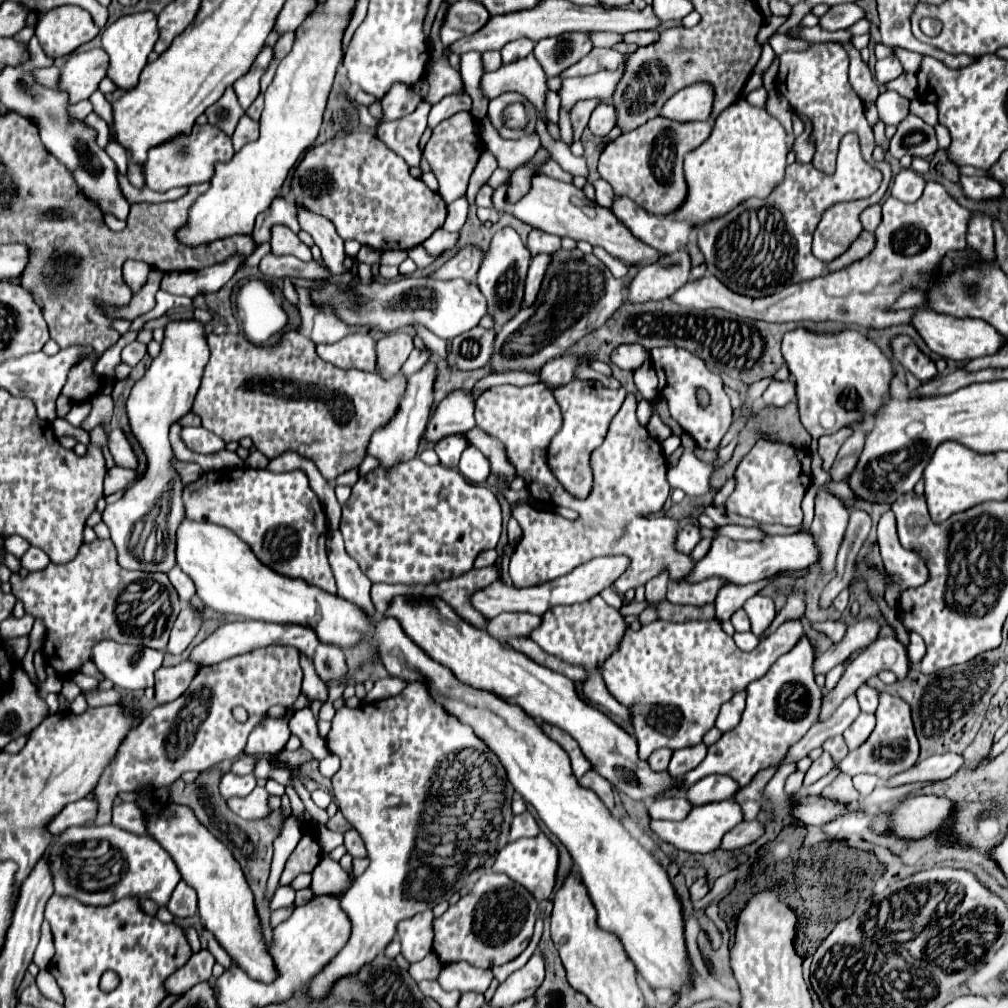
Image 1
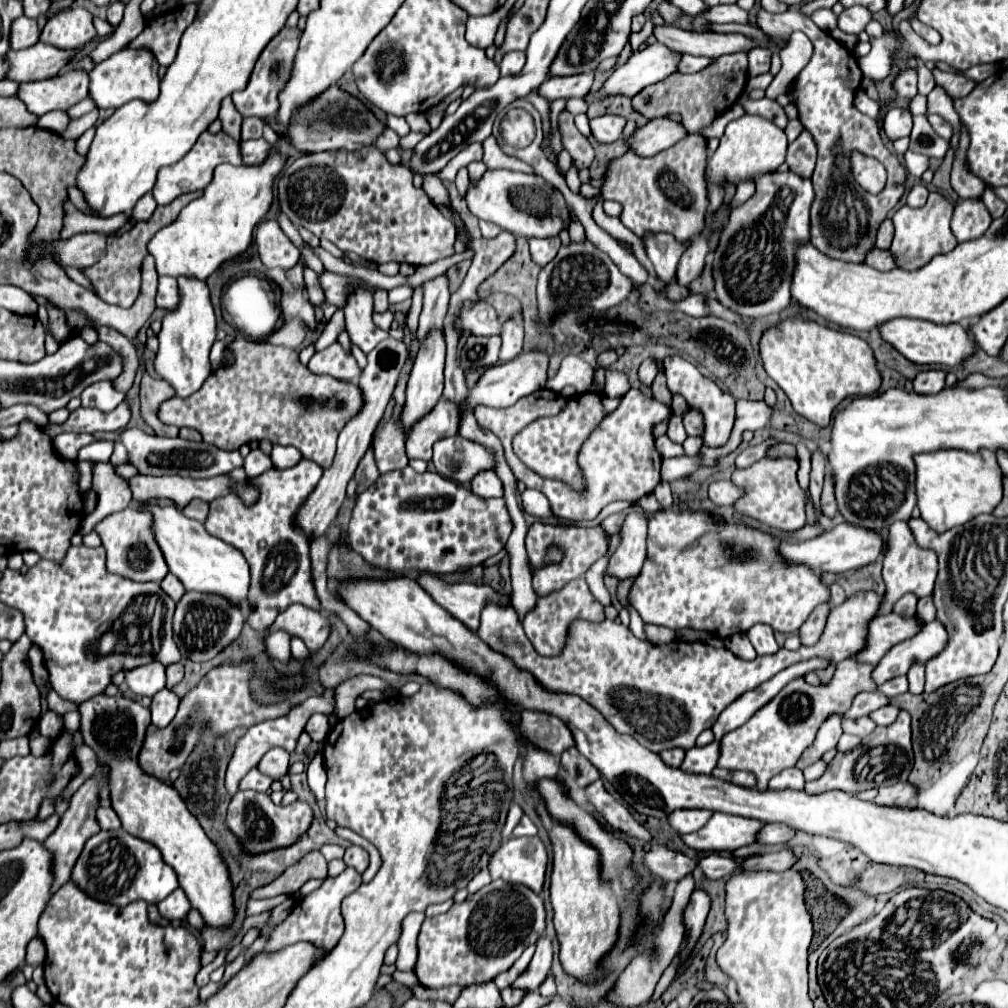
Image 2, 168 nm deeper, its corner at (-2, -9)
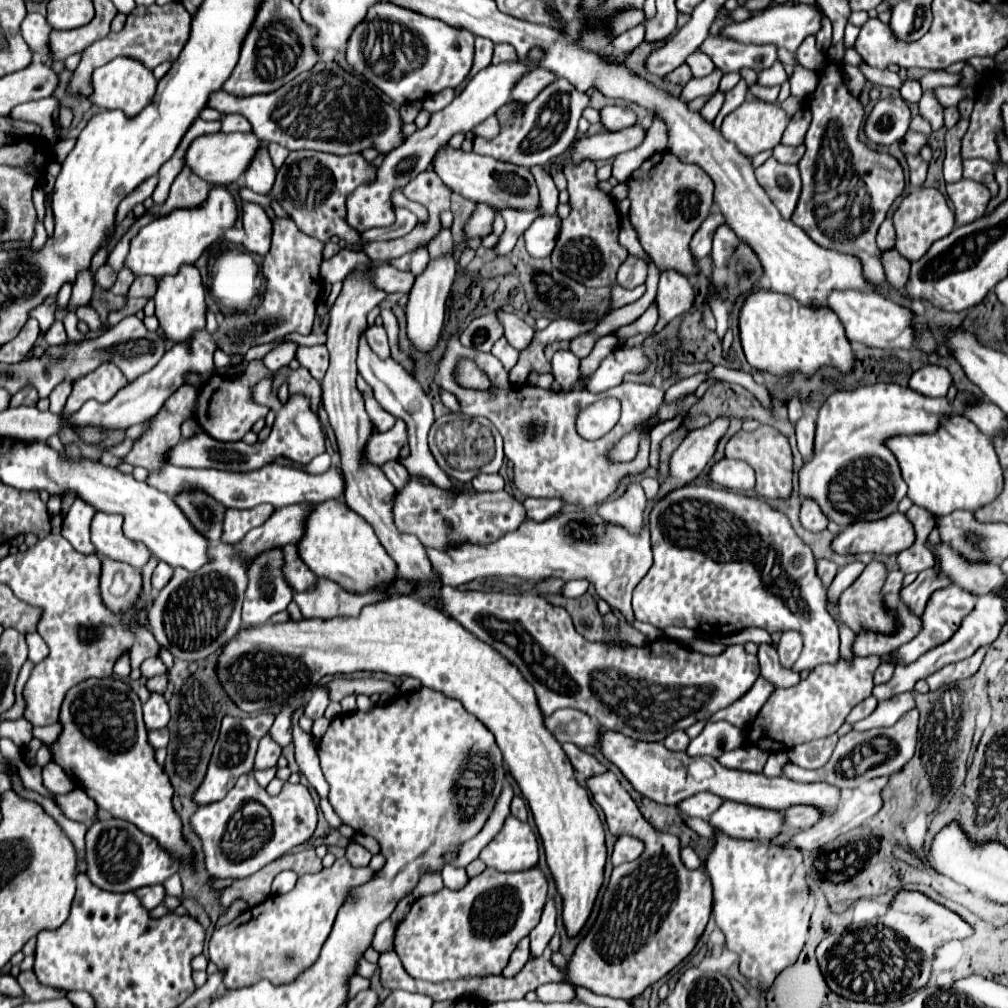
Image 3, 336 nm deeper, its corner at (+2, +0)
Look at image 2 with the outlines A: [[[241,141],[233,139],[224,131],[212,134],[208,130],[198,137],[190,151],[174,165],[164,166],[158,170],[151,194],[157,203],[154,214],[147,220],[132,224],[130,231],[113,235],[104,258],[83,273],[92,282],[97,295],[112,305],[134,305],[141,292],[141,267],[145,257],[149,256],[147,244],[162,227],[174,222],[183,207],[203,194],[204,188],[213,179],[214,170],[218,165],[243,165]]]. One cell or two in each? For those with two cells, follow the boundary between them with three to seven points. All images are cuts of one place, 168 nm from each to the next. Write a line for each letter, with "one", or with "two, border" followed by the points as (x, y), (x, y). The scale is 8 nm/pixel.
A: two, border (202, 190), (196, 189), (183, 192), (170, 202), (157, 206)

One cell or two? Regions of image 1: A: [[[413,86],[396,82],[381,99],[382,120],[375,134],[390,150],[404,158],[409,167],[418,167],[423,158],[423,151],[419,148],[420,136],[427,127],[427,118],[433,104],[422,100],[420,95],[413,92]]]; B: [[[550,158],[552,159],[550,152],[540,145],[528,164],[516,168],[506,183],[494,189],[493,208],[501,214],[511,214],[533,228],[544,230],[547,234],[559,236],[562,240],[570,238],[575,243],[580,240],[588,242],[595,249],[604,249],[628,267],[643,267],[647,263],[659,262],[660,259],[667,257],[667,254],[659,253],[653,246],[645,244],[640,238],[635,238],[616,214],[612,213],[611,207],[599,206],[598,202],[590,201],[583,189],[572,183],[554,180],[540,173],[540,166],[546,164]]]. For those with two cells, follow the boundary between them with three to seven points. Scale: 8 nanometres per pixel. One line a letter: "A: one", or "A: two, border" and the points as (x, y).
A: two, border (421, 99), (411, 112), (397, 119), (380, 123)
B: two, border (539, 173), (531, 177), (529, 190), (512, 203), (504, 198), (507, 191), (506, 182)

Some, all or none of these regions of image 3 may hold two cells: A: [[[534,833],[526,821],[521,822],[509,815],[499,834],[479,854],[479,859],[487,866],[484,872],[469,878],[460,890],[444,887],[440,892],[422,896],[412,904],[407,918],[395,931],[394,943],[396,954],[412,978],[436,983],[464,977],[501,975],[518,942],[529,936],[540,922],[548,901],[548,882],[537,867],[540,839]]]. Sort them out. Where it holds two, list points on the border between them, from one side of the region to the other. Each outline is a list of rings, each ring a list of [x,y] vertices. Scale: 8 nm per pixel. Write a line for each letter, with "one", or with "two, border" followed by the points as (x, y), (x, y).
A: two, border (487, 867), (504, 872), (521, 871), (536, 867)

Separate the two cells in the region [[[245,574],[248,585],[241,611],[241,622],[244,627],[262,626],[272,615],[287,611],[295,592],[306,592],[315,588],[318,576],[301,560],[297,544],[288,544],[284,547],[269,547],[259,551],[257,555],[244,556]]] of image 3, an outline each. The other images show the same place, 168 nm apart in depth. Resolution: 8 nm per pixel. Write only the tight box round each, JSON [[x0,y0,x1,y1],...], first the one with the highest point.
[[283,544,318,592],[241,547,295,627]]

